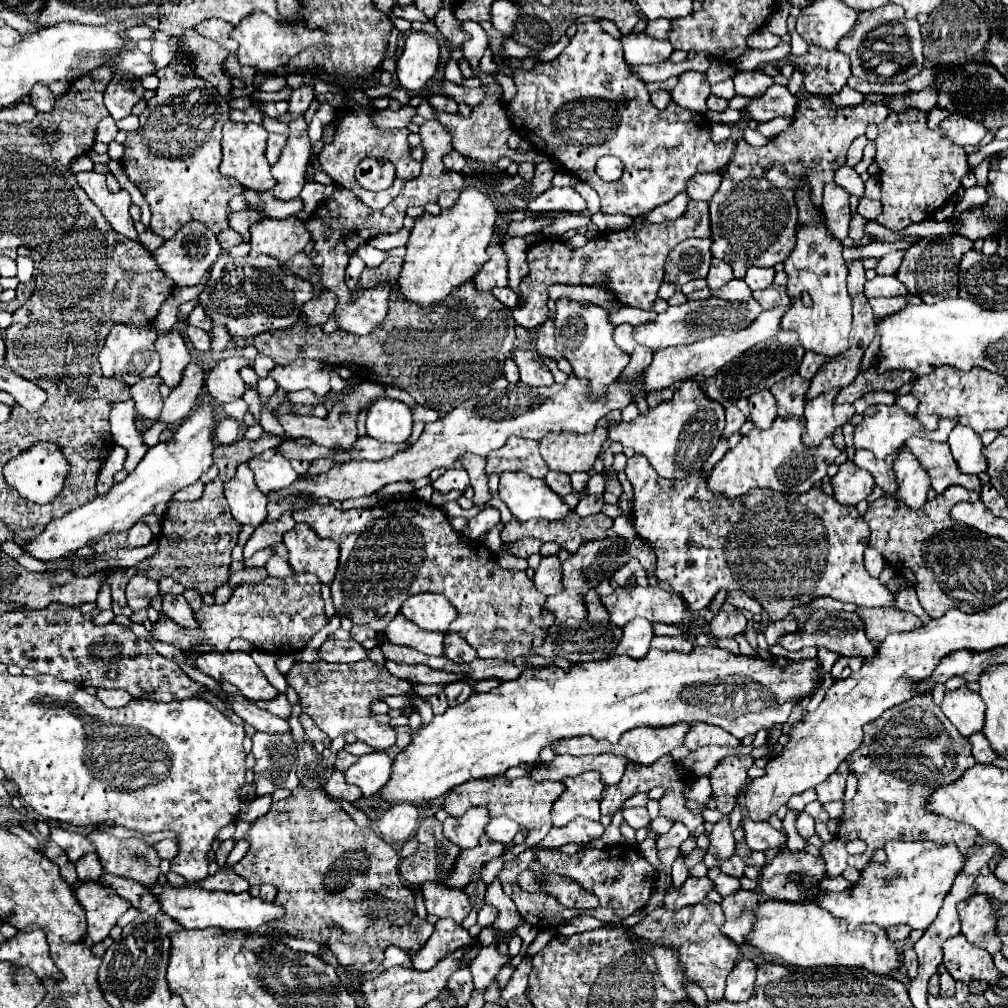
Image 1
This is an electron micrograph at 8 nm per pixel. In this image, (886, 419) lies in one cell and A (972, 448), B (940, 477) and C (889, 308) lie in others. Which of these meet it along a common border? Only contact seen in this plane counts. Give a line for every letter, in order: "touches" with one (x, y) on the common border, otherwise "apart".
A: touches (949, 433)
B: touches (923, 437)
C: apart

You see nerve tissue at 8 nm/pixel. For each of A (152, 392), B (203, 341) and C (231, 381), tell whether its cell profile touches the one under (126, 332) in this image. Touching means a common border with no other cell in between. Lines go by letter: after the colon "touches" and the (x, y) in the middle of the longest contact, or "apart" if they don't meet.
A: touches (143, 378)
B: apart
C: apart

